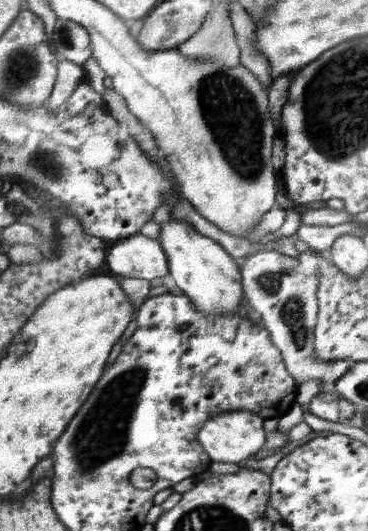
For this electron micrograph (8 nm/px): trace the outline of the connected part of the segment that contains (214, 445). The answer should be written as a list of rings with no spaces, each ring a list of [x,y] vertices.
[[[248,410],[222,412],[212,416],[199,429],[197,441],[212,462],[238,464],[248,460],[266,445],[267,433],[262,426],[263,419]]]

